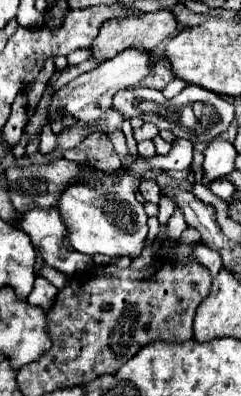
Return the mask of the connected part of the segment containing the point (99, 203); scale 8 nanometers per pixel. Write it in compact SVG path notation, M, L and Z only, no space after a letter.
M177 138L173 140L173 148L167 156L155 156L155 158L139 158L133 168L127 168L127 174L123 178L105 178L99 182L99 186L87 186L87 184L75 184L69 186L59 204L55 206L67 226L67 236L71 246L87 256L131 256L137 258L145 246L147 238L147 214L143 210L143 204L135 198L135 192L139 188L139 182L145 174L145 170L187 170L193 162L193 144Z

